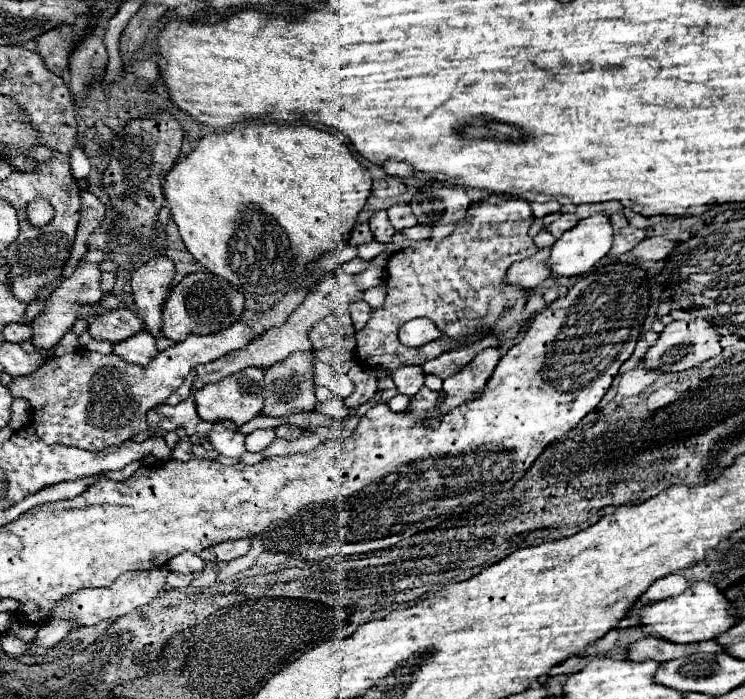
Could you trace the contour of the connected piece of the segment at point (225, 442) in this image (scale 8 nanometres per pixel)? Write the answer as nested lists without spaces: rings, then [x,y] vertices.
[[[217,422],[213,430],[209,432],[209,440],[215,446],[215,450],[223,456],[241,456],[245,452],[245,436],[237,430],[225,428],[225,424]]]

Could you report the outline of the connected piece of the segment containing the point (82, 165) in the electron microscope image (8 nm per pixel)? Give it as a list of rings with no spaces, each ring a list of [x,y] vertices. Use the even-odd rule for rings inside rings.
[[[75,146],[69,156],[71,156],[71,174],[75,178],[87,178],[91,172],[91,162],[89,162],[87,154],[79,146]]]

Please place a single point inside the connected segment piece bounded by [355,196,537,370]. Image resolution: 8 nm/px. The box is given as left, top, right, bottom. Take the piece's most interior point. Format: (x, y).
(458, 283)

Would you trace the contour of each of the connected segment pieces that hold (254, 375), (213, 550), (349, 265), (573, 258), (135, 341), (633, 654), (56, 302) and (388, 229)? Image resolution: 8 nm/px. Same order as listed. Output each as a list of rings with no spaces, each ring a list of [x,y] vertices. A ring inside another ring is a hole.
[[[245,368],[237,374],[231,374],[215,384],[205,384],[199,392],[195,392],[195,406],[201,420],[231,420],[237,426],[249,422],[253,416],[257,416],[265,404],[263,394],[265,382],[263,382],[263,370],[261,368]]]
[[[229,540],[227,544],[215,544],[211,548],[205,548],[199,556],[205,562],[229,562],[247,554],[249,548],[251,548],[251,540]]]
[[[353,258],[353,260],[345,262],[345,264],[341,264],[341,270],[347,272],[347,274],[357,274],[357,272],[361,272],[365,268],[367,268],[367,262],[361,260],[361,258]]]
[[[595,214],[585,220],[581,220],[577,226],[567,230],[553,246],[547,260],[547,266],[551,268],[553,276],[581,276],[593,270],[593,266],[609,252],[613,240],[613,228],[609,224],[609,216]]]
[[[141,330],[141,332],[137,332],[135,336],[131,336],[131,338],[127,338],[127,340],[123,340],[123,342],[119,342],[119,344],[115,344],[113,346],[113,350],[115,350],[115,354],[119,354],[123,360],[127,360],[127,362],[131,362],[131,364],[141,364],[141,366],[145,366],[145,364],[149,364],[149,360],[153,358],[153,356],[157,356],[157,338],[151,334],[151,332],[147,332],[147,330]]]
[[[645,636],[629,646],[627,658],[631,660],[659,660],[669,662],[681,656],[691,656],[697,652],[719,652],[723,646],[717,640],[699,642],[699,644],[675,644],[667,640],[659,640],[655,636]]]
[[[91,250],[87,252],[87,256],[83,258],[83,262],[77,266],[77,270],[73,272],[73,276],[69,276],[67,280],[61,282],[61,286],[57,286],[49,298],[45,300],[45,308],[43,312],[31,322],[31,328],[33,328],[33,346],[35,350],[51,350],[59,340],[61,336],[75,324],[77,320],[77,312],[81,310],[83,304],[95,304],[101,300],[103,292],[99,288],[99,262],[103,262],[103,254],[99,250]]]
[[[377,210],[377,212],[371,216],[369,226],[371,226],[371,232],[373,232],[375,240],[379,240],[379,242],[389,242],[391,236],[393,236],[393,232],[395,232],[395,228],[391,226],[385,210]]]

